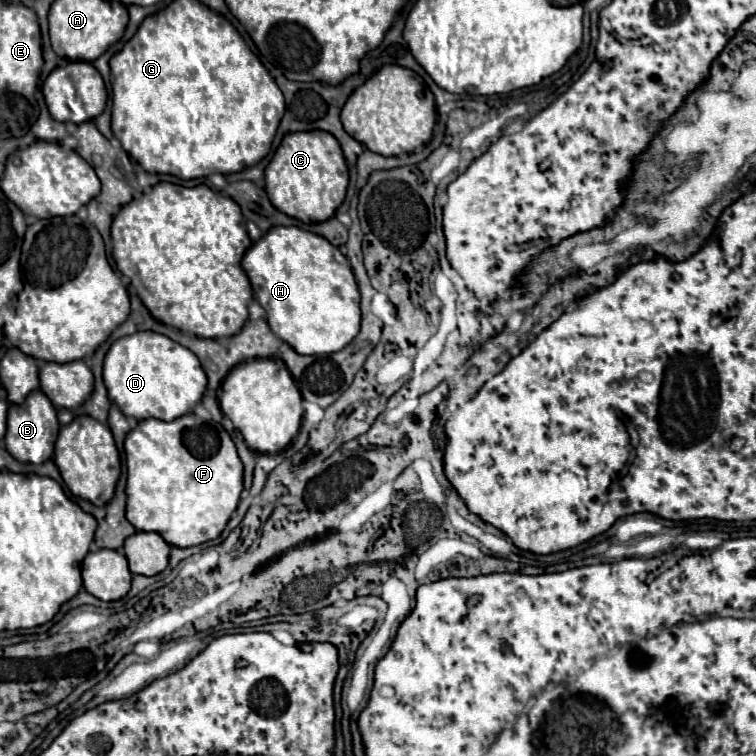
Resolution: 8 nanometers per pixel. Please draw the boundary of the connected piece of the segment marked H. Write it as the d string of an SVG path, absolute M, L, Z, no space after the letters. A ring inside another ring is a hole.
M273 226L247 250L241 266L251 280L257 302L265 310L269 328L299 354L331 354L357 336L361 322L357 282L349 260L327 238L297 226Z

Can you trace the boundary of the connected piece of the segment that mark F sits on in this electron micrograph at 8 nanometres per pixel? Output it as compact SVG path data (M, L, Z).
M193 412L175 418L173 422L147 418L133 428L125 438L127 460L127 520L135 530L157 532L167 544L187 548L217 538L231 514L235 512L243 488L243 462L229 432L215 424L203 422Z

